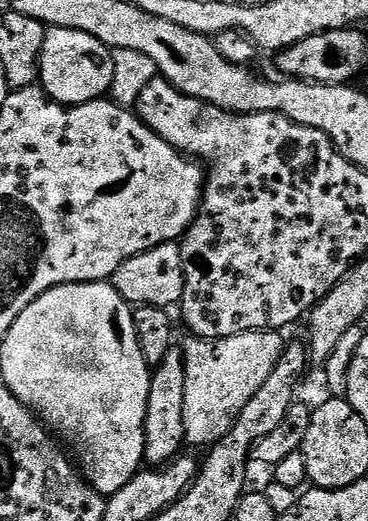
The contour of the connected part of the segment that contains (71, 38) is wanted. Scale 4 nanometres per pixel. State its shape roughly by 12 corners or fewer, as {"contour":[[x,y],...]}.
{"contour":[[47,29],[37,81],[59,105],[98,101],[113,53],[93,35]]}

